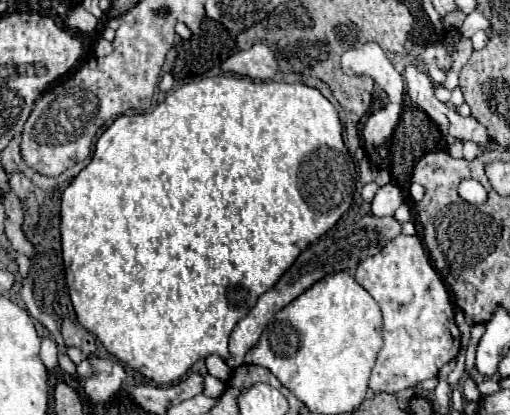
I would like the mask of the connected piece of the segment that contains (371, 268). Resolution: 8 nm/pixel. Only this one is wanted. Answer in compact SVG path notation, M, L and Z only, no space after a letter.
M398 235L398 239L390 241L378 255L364 259L358 265L354 279L360 287L364 287L374 297L374 301L380 305L384 315L384 347L378 353L378 361L370 377L370 389L374 393L382 393L382 391L398 393L406 387L432 379L438 375L442 365L446 365L458 355L460 331L454 323L454 307L448 295L448 289L444 287L440 275L434 271L430 257L418 237Z

